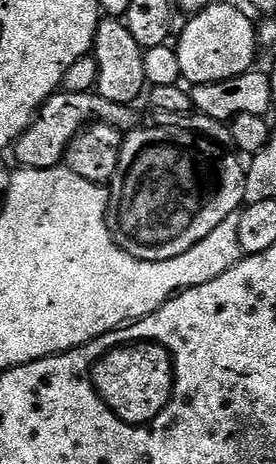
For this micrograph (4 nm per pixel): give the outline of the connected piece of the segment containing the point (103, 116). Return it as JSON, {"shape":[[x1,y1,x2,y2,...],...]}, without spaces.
{"shape":[[65,89,59,90,44,104,40,118,32,128,33,134,46,135,46,147,38,151,39,157,42,158,39,159,41,166,59,166,67,158,70,142,91,125,105,124,108,127,116,127,123,133,129,132,129,127,134,127,138,123,138,115,134,110,133,106,113,103,94,91,72,93]]}

